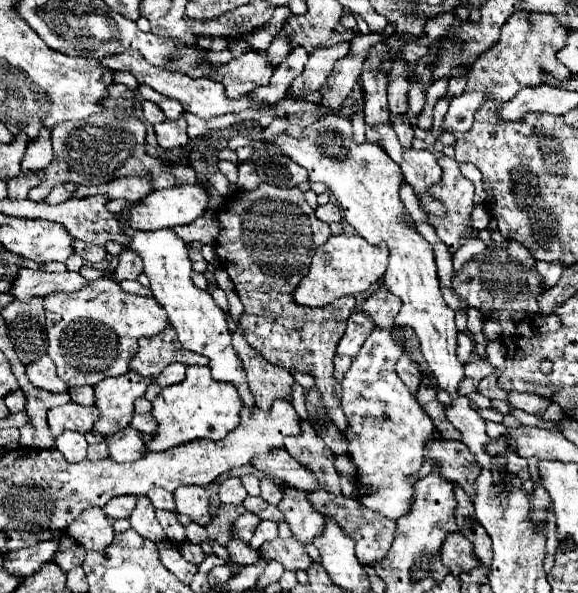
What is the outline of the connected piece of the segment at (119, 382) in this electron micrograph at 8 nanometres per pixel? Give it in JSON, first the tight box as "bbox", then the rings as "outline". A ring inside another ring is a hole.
{"bbox":[93,371,151,435],"outline":[[[135,371],[99,381],[95,387],[95,405],[99,407],[101,417],[93,425],[93,431],[99,435],[113,435],[127,427],[133,419],[133,401],[143,397],[149,385],[151,377],[135,375]]]}

